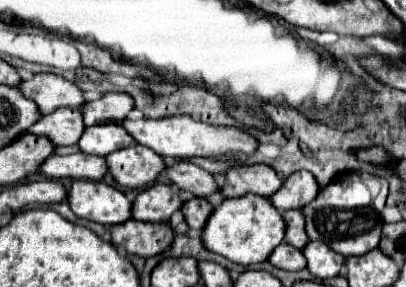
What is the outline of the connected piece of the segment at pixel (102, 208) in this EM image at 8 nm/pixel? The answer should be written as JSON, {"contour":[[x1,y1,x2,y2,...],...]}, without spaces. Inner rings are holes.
{"contour":[[73,180,67,190,67,202,75,216,105,226,131,218,127,196,99,180]]}

